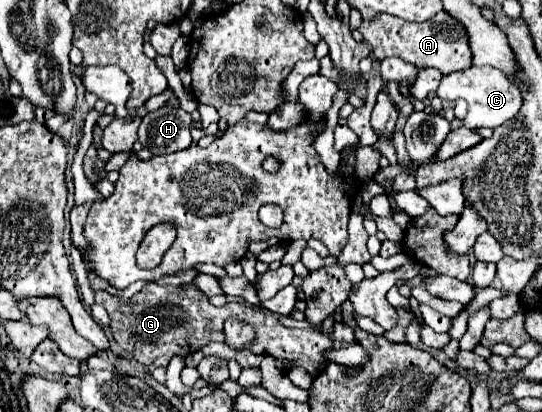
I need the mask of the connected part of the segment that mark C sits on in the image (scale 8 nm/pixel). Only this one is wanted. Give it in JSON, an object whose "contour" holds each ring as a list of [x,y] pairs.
{"contour":[[[469,67],[465,71],[453,71],[441,79],[441,85],[437,89],[437,95],[441,99],[453,101],[457,97],[463,97],[469,103],[469,113],[465,117],[465,127],[499,127],[505,121],[513,119],[521,105],[523,97],[521,91],[515,89],[497,69],[493,67]]]}

